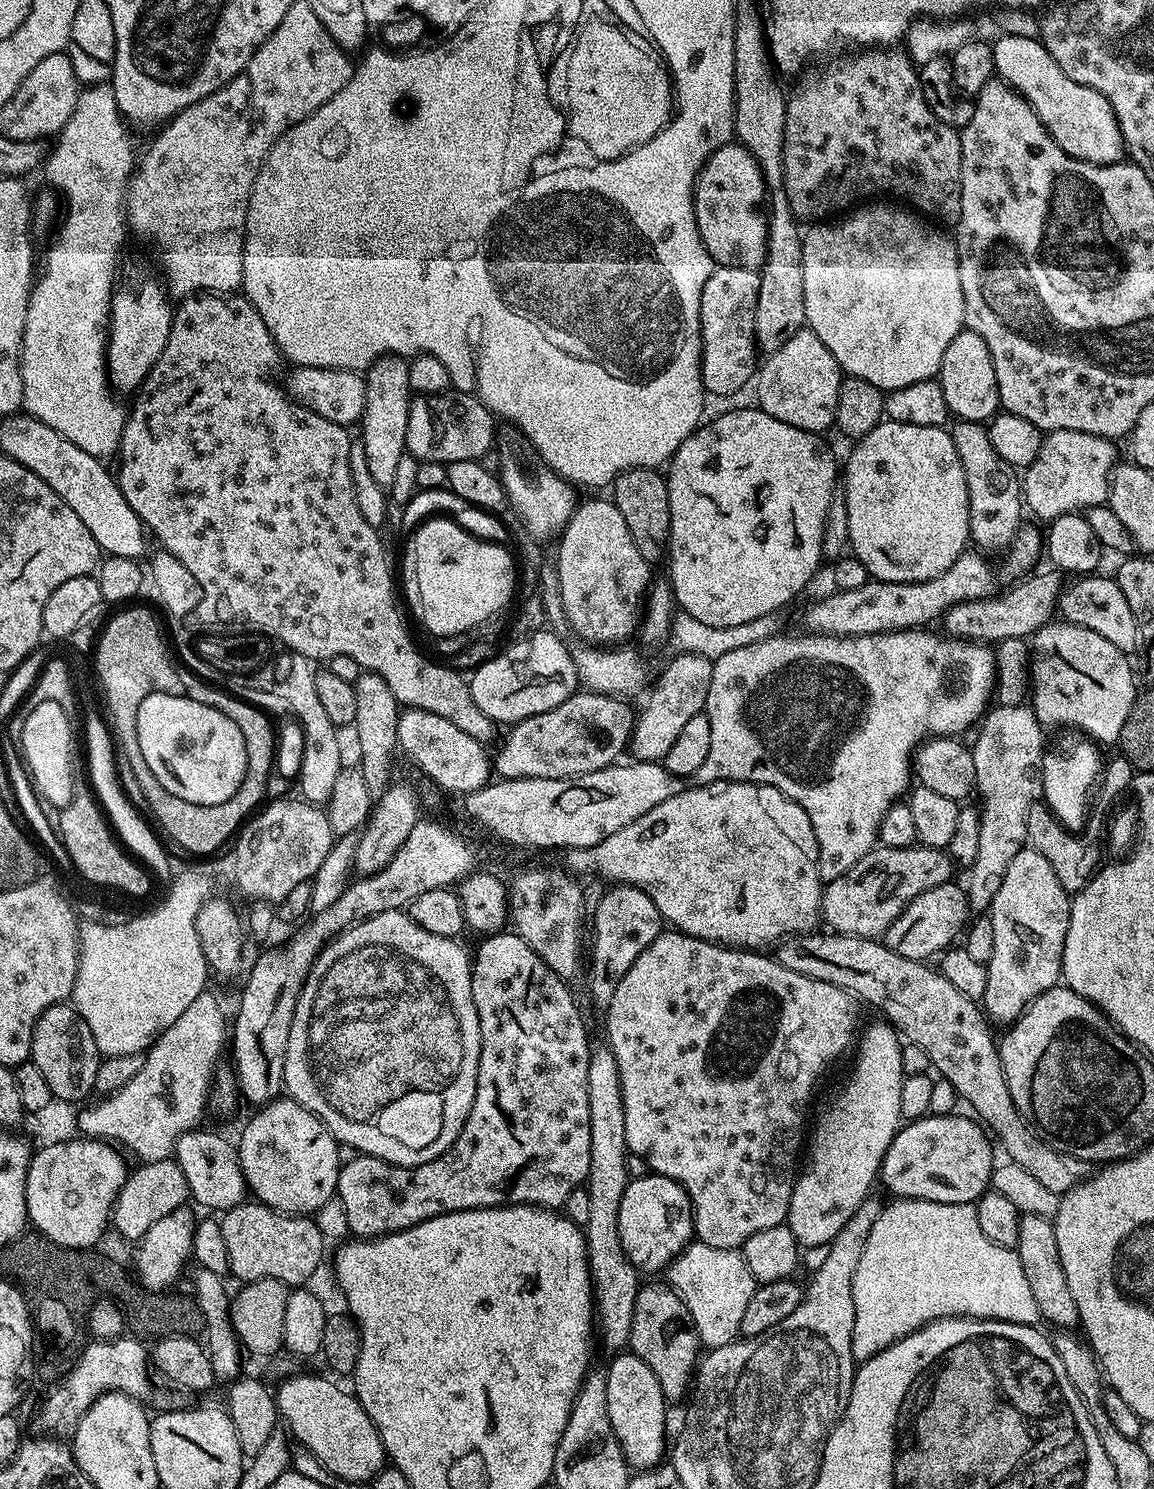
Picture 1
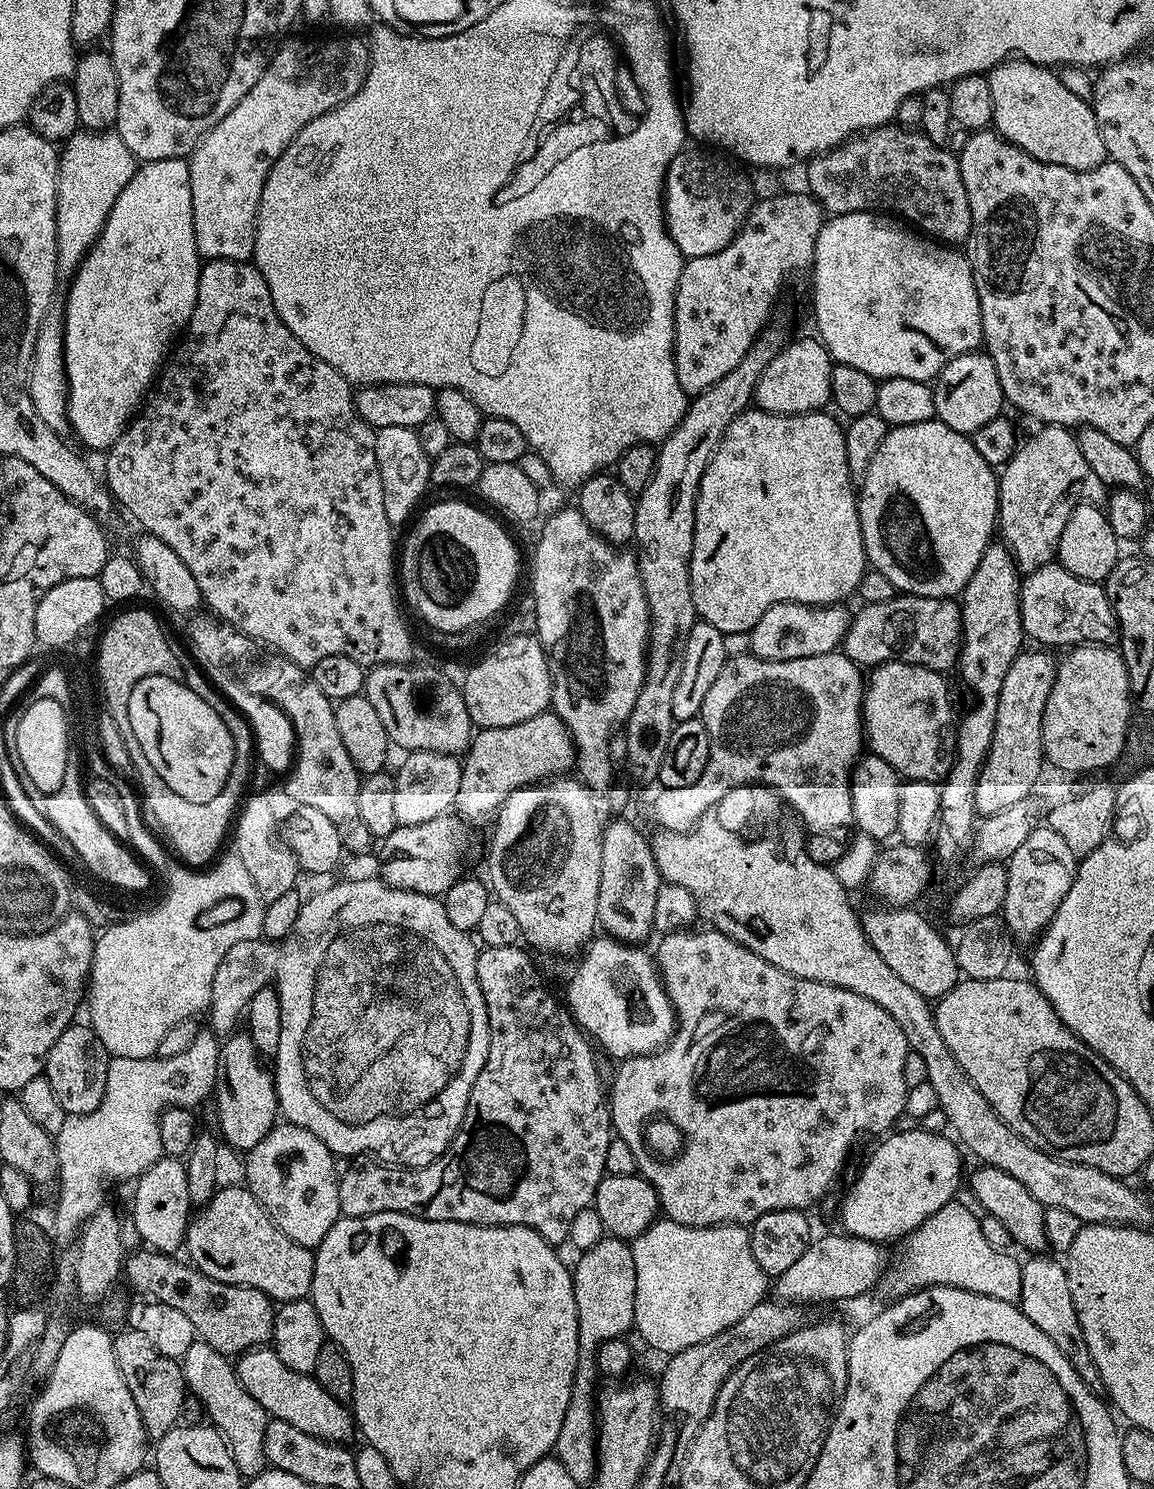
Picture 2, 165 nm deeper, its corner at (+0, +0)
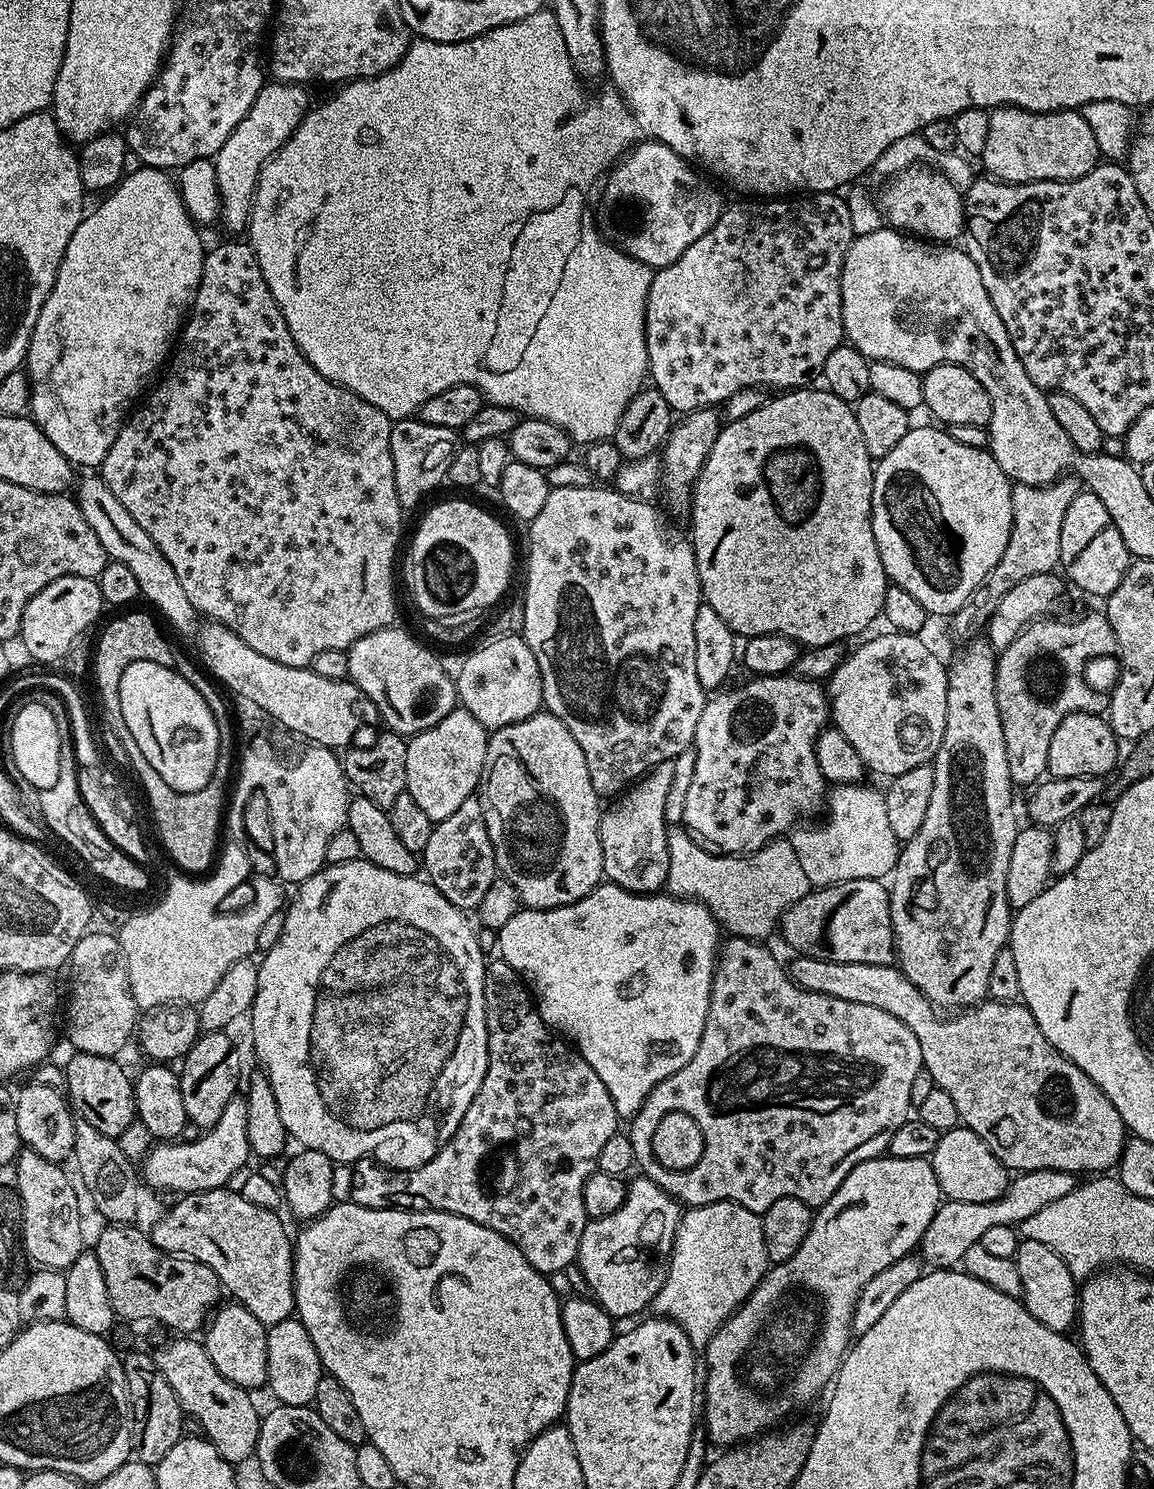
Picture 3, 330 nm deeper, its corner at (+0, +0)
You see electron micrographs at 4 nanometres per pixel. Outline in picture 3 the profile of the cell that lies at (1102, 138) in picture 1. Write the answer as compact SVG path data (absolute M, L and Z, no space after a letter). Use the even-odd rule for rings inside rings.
M993 108L988 112L990 134L982 157L983 171L1007 184L1043 180L1077 180L1101 163L1098 141L1086 118L1076 110L1028 112L1025 108Z

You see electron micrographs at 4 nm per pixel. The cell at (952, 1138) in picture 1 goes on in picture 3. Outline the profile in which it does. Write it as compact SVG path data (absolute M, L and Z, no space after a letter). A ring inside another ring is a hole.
M881 1154L874 1160L867 1160L850 1174L838 1186L838 1190L827 1200L825 1204L815 1209L812 1217L812 1229L810 1234L806 1234L806 1242L798 1246L798 1254L781 1264L772 1264L763 1278L758 1282L755 1290L744 1299L743 1304L733 1312L732 1317L712 1335L708 1347L703 1349L702 1364L708 1367L708 1377L702 1380L702 1424L708 1427L706 1436L709 1441L720 1446L735 1446L741 1442L747 1442L761 1434L767 1433L775 1424L783 1425L795 1412L803 1410L807 1404L812 1404L820 1396L820 1391L827 1389L836 1379L836 1372L840 1369L840 1364L844 1360L850 1345L854 1340L852 1328L852 1315L855 1312L855 1304L859 1300L859 1294L869 1282L870 1278L886 1270L894 1262L898 1262L903 1256L915 1253L920 1240L926 1234L927 1227L930 1226L931 1219L942 1203L942 1193L938 1186L938 1178L934 1174L931 1163L916 1154L910 1154L906 1158L894 1158L887 1154Z

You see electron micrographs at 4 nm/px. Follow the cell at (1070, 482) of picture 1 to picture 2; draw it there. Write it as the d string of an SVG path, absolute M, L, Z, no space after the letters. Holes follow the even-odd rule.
M1058 424L1039 429L1033 440L1019 445L1016 453L1003 465L998 476L1000 485L1000 515L998 536L1007 544L1016 566L1027 574L1057 559L1058 538L1062 538L1062 526L1066 518L1083 504L1103 505L1106 485L1090 465L1082 458L1075 435Z

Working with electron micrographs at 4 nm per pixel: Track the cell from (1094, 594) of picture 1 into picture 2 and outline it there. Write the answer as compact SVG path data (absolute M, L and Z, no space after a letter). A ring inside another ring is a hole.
M1053 562L1038 570L1027 573L1020 582L1020 617L1024 627L1024 635L1029 641L1037 640L1037 645L1068 644L1064 646L1079 646L1082 644L1111 645L1118 636L1116 615L1103 583L1094 580L1083 580L1060 563Z

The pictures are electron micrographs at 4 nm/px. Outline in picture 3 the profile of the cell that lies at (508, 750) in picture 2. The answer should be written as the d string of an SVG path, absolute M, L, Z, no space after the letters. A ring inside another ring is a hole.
M479 799L462 802L450 818L435 821L430 842L426 842L426 850L422 853L422 872L446 902L465 910L479 909L486 890L490 890L498 878L494 846L488 837Z

